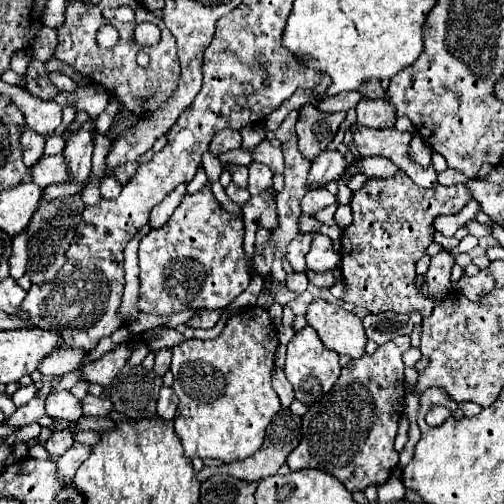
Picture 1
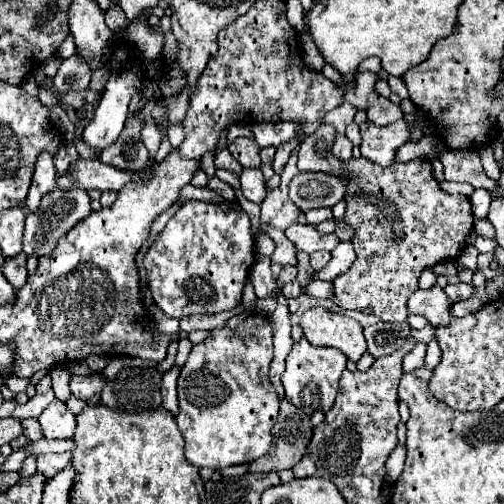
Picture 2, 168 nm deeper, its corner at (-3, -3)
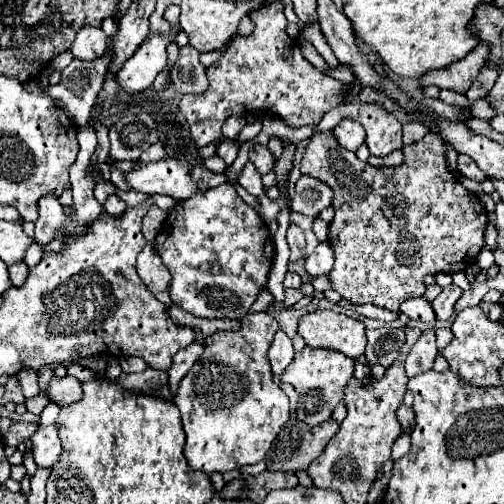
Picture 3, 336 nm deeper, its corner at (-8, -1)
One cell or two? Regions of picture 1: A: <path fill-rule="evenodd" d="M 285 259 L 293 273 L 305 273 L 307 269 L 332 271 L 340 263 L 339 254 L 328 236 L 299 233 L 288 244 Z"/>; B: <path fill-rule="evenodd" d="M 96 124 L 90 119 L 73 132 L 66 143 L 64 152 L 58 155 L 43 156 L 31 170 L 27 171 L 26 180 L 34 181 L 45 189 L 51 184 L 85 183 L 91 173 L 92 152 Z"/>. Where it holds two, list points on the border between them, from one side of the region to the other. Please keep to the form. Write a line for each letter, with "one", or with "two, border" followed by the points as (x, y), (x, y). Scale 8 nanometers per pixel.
A: two, border (315, 235), (311, 239), (309, 249), (304, 256), (307, 268)
B: two, border (63, 153), (66, 167), (71, 181)

